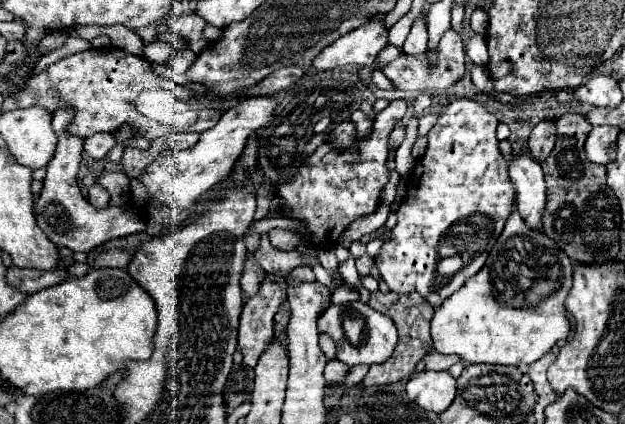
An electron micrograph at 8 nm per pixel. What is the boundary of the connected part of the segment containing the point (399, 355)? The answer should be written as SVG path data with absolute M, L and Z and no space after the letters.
M381 291L371 293L369 307L379 311L379 313L387 313L393 319L393 323L399 331L399 343L397 343L393 355L383 365L373 365L369 369L369 373L363 379L363 385L367 385L367 387L387 385L387 383L395 383L395 381L401 381L405 377L411 377L415 373L417 361L433 349L433 341L431 341L431 333L429 333L429 321L433 317L433 307L429 307L429 303L425 303L425 299L421 299L417 293L411 293L411 295L385 293L383 295Z

